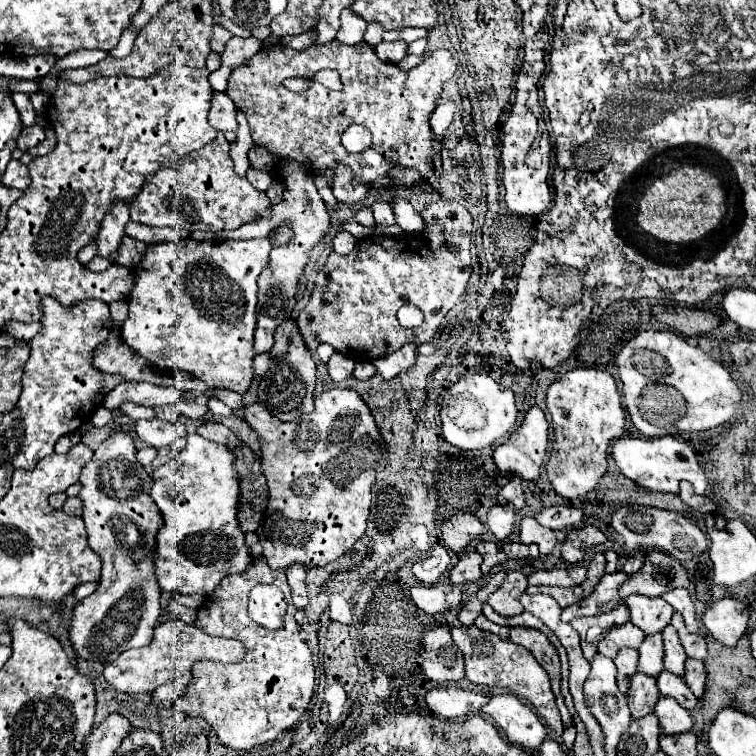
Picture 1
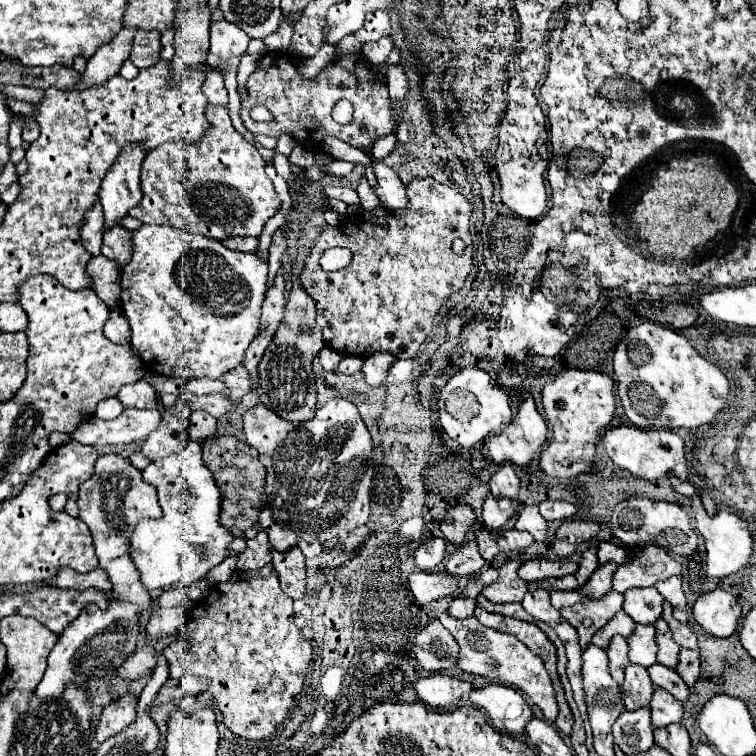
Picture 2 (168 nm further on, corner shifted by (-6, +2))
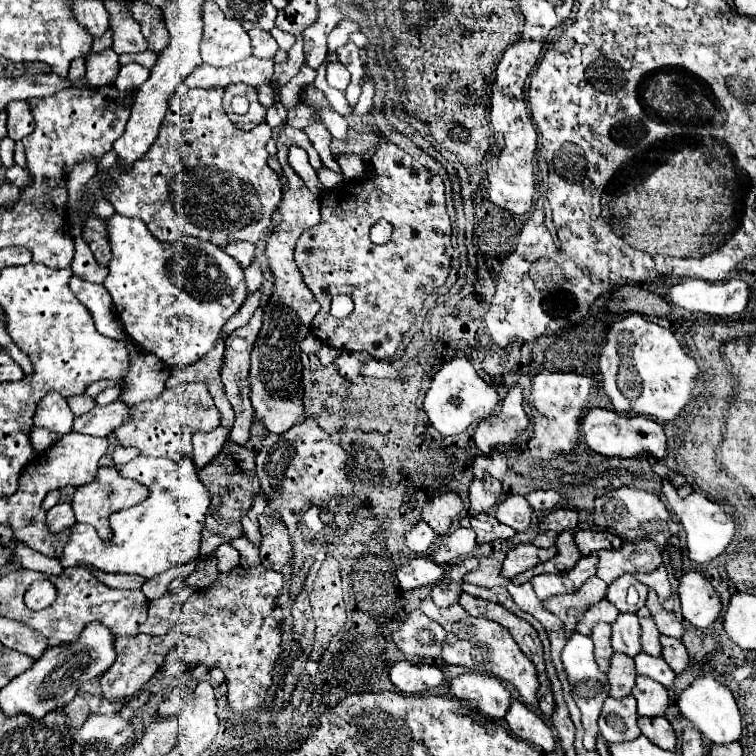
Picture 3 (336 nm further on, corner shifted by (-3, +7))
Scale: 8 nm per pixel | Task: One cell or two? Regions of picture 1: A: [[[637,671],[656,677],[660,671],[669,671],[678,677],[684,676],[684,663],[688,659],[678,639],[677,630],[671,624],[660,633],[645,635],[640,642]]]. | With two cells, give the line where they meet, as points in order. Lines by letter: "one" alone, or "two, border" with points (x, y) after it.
A: two, border (660, 633), (663, 645), (662, 664), (664, 669)

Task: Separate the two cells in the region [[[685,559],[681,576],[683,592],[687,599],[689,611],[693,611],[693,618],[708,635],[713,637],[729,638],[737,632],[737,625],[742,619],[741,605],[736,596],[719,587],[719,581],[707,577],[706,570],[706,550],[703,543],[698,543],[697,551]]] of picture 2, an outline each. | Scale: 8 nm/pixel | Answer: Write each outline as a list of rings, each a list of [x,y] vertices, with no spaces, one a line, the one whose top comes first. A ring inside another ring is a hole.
[[[698,543],[697,551],[688,558],[683,563],[683,572],[680,576],[683,592],[685,592],[687,599],[687,607],[691,611],[694,601],[702,594],[718,588],[719,581],[706,576],[706,550],[703,543]]]
[[[718,587],[694,601],[692,617],[708,635],[729,638],[737,632],[741,609],[736,596]]]

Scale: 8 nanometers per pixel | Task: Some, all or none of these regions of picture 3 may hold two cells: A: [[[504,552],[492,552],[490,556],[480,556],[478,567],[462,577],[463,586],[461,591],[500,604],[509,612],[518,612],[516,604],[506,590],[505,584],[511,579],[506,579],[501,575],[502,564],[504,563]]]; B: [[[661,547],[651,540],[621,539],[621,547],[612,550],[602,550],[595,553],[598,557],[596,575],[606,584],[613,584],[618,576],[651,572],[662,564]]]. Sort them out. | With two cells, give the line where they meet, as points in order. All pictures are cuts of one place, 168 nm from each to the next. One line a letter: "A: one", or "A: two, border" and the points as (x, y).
A: two, border (463, 583), (470, 582), (493, 588), (496, 585), (504, 586)
B: one

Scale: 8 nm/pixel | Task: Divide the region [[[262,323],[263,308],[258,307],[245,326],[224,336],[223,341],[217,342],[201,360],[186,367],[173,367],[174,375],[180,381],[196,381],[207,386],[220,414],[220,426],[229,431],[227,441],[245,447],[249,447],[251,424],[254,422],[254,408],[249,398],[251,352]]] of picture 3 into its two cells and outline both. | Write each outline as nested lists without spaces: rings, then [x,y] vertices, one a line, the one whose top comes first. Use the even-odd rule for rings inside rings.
[[[258,307],[249,322],[241,328],[237,328],[231,335],[224,336],[225,343],[223,366],[221,368],[221,379],[224,385],[228,401],[234,409],[235,420],[232,430],[229,431],[227,441],[249,447],[251,424],[254,422],[254,408],[249,398],[250,383],[249,371],[251,368],[251,352],[256,341],[260,327],[263,323],[263,308]]]
[[[217,342],[201,360],[186,365],[186,367],[173,367],[173,371],[180,381],[196,381],[207,386],[220,414],[220,426],[226,431],[231,431],[235,420],[234,409],[228,401],[221,379],[224,350],[225,343]]]

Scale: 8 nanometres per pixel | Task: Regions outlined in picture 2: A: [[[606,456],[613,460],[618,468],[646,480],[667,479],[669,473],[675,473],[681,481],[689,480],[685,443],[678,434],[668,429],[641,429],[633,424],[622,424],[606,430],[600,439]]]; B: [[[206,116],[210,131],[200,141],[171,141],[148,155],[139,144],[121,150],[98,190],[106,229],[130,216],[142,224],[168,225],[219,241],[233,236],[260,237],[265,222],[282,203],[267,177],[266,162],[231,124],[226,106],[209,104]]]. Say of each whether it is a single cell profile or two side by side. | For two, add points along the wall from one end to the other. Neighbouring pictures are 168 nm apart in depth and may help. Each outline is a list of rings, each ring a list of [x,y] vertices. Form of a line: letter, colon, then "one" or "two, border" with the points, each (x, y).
A: one
B: two, border (146, 154), (139, 172), (142, 196), (128, 215)

